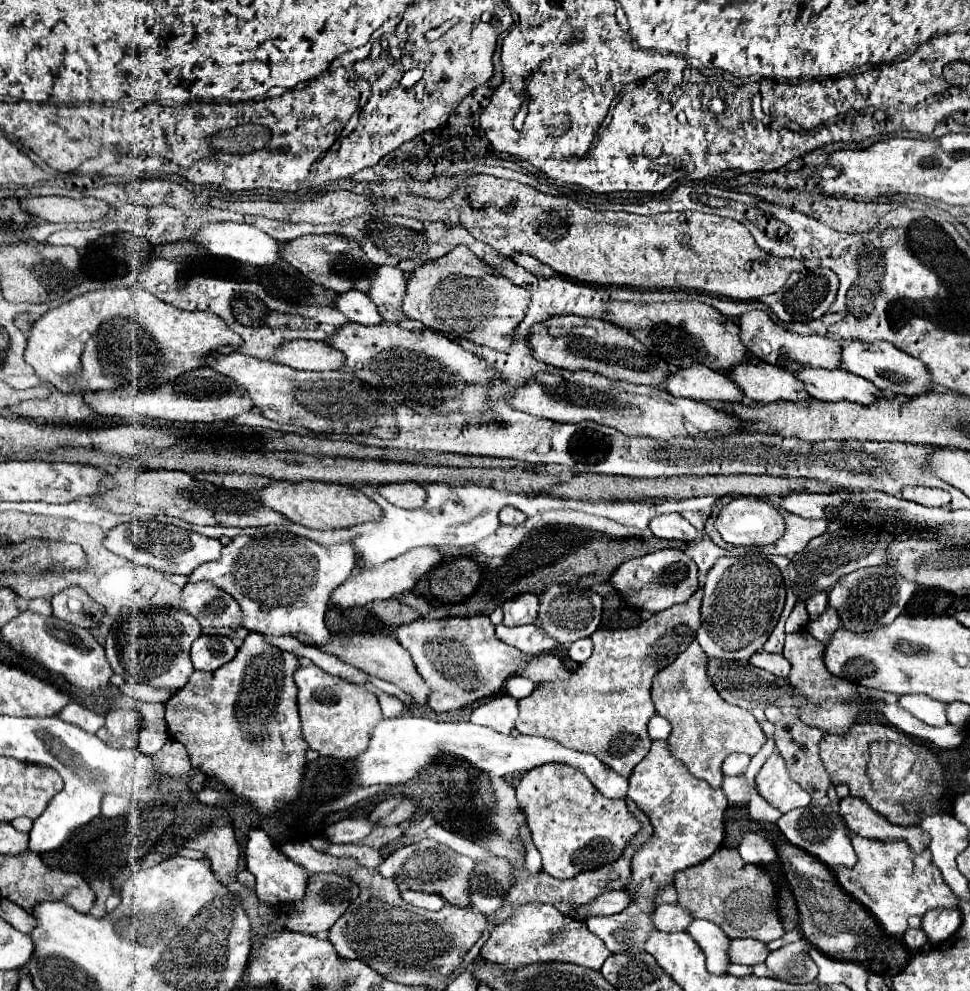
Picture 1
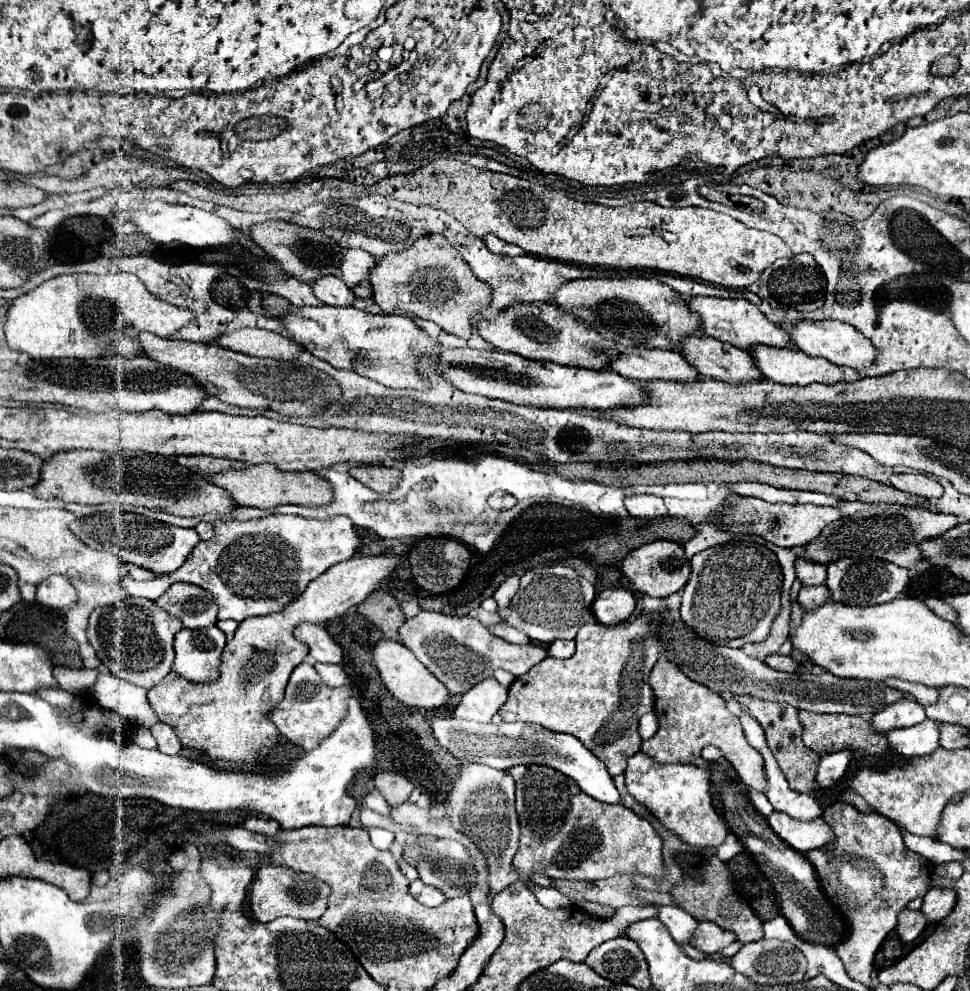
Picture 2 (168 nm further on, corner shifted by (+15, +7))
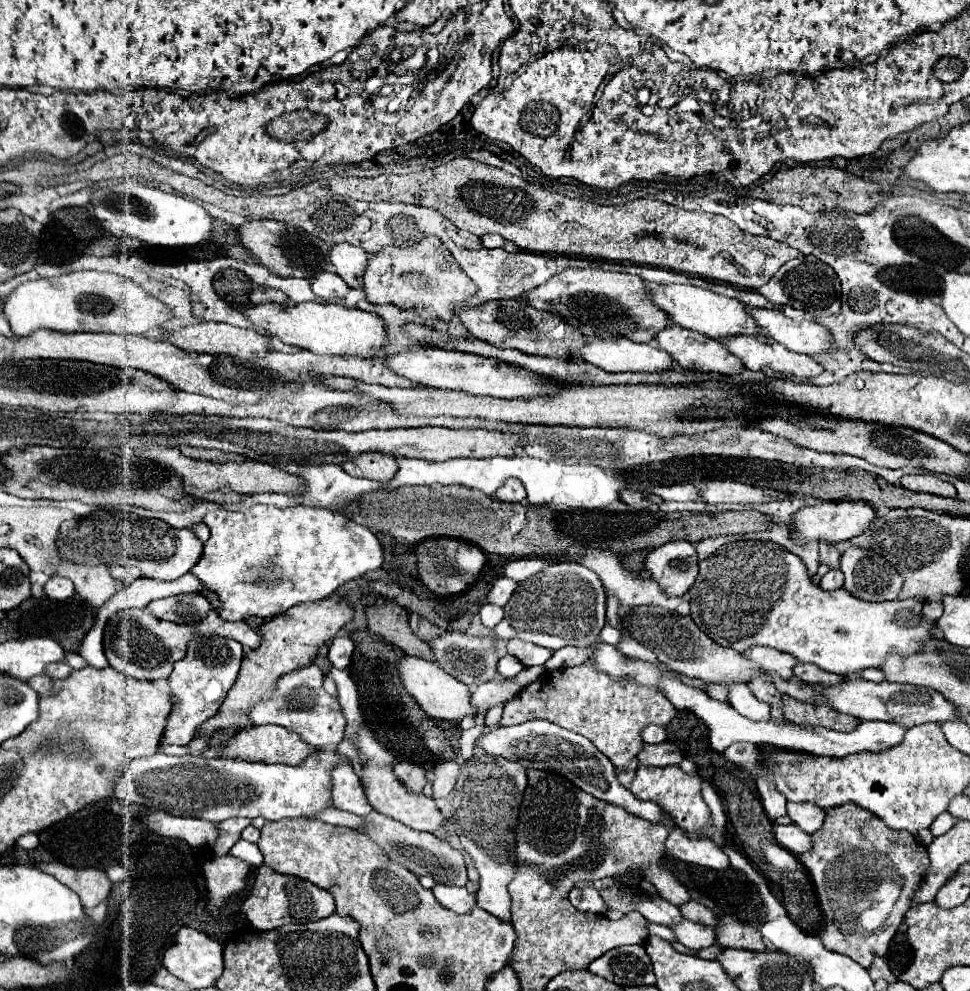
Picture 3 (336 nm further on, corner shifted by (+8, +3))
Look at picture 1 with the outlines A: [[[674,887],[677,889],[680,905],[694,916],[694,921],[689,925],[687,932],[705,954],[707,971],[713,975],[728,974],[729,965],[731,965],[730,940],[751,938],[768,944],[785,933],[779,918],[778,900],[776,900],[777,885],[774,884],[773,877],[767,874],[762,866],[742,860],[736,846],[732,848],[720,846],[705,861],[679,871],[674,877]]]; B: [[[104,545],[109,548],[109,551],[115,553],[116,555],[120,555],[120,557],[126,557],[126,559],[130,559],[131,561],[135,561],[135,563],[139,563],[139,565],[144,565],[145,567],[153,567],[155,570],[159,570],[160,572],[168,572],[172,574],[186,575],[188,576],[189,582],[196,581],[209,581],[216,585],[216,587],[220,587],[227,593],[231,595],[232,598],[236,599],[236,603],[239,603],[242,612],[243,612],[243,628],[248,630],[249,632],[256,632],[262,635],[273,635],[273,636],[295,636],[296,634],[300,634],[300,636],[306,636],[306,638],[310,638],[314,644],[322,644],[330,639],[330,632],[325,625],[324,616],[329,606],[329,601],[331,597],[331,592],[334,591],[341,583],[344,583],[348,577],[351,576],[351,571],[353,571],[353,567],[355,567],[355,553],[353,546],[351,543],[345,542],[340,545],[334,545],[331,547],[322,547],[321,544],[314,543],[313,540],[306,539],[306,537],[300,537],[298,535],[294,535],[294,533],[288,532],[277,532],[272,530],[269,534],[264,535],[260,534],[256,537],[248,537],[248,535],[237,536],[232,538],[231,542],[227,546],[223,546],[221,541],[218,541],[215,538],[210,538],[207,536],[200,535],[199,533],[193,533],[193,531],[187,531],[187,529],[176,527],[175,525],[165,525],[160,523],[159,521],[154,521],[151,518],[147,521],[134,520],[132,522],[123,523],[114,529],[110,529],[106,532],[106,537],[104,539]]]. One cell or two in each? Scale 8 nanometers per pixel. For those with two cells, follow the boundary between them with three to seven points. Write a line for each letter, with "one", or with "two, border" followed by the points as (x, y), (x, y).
A: two, border (694, 918), (711, 920), (730, 939)
B: two, border (224, 546), (216, 559), (202, 562), (188, 576)

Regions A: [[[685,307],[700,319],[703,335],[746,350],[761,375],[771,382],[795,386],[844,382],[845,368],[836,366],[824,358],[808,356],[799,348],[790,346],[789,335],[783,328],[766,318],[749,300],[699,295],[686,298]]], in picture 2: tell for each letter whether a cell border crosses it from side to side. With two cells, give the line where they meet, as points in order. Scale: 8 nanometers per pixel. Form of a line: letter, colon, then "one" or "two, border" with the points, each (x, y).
A: two, border (789, 346), (779, 347), (756, 343), (747, 351)

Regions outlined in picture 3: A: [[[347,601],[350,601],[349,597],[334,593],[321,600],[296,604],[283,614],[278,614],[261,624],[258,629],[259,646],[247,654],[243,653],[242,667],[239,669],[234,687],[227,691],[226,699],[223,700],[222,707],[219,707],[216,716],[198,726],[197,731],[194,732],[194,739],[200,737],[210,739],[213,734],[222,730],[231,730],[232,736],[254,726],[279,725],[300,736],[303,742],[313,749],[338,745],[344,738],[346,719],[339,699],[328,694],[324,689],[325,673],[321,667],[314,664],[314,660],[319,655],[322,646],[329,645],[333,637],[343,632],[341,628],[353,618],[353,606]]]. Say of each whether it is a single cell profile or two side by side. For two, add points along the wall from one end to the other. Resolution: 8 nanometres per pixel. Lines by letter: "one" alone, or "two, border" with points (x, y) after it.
A: two, border (313, 663), (285, 673), (271, 694), (260, 700), (247, 713), (256, 725)

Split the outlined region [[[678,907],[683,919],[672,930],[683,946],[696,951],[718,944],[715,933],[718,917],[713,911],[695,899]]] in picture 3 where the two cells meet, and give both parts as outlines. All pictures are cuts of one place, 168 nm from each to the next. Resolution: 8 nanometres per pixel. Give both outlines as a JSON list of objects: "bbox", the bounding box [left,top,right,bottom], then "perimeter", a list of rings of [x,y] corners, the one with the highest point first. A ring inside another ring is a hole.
[{"bbox":[679,900,718,929],"perimeter":[[[691,900],[680,904],[679,909],[683,915],[683,919],[691,920],[691,922],[698,922],[707,927],[716,929],[718,917],[709,908],[701,905],[698,901]]]},{"bbox":[672,919,718,950],"perimeter":[[[682,919],[672,930],[678,941],[691,950],[701,950],[718,944],[715,929],[698,922]]]}]

